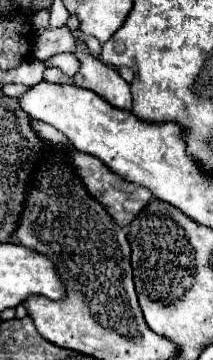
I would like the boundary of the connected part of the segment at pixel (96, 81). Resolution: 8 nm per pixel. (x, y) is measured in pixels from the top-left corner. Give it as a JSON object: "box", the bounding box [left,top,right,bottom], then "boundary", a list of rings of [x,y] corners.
{"box":[72,40,132,110],"boundary":[[[76,40],[76,50],[72,54],[80,62],[80,70],[72,76],[76,86],[100,94],[104,100],[108,100],[116,108],[130,110],[132,106],[130,84],[112,66],[92,56],[84,40]]]}

